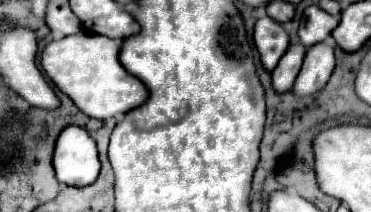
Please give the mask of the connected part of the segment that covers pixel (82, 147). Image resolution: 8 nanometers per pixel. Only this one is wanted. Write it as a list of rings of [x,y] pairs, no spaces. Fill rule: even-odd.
[[[69,124],[55,140],[53,168],[61,184],[89,186],[99,176],[97,146],[87,130]]]

